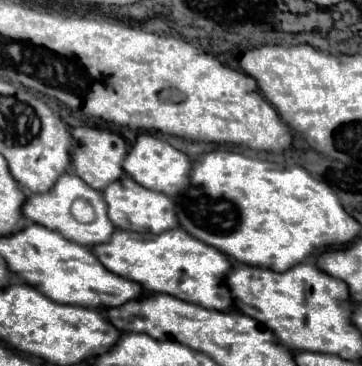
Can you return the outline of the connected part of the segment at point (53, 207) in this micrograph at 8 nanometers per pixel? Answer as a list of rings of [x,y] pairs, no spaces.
[[[68,171],[64,175],[58,177],[56,185],[48,191],[48,193],[40,193],[40,195],[28,195],[24,205],[22,205],[22,213],[26,219],[62,233],[68,241],[74,241],[78,245],[98,245],[102,241],[110,239],[110,233],[114,233],[114,225],[106,215],[106,203],[100,195],[100,191],[90,189],[76,173]]]

